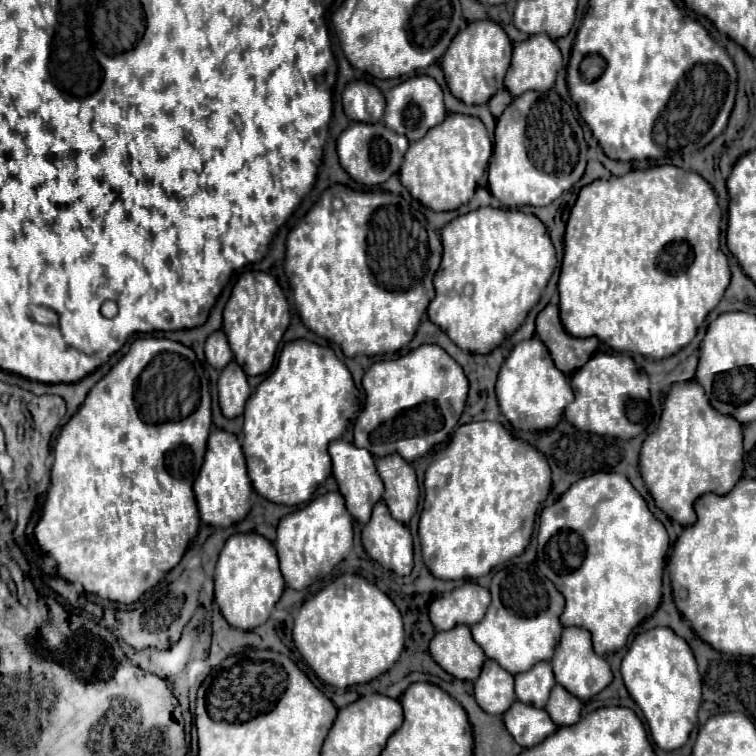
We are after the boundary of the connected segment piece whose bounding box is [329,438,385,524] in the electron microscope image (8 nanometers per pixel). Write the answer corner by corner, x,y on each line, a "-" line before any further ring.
339,438
339,440
333,440
329,444
329,454
331,454
331,460
333,460
333,476
339,484
339,492
345,496
345,502
347,502
347,508
351,512
351,516
365,524
371,516
371,510
373,510
373,504
377,500
381,500
383,496
383,490
385,486
381,484
381,478
377,474
377,468
375,468
375,458
369,450
365,448
357,448
355,444

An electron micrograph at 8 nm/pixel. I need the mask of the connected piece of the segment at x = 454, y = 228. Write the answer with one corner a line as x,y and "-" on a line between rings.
485,206
451,220
441,230
441,240
443,258
435,276
435,298
427,314
459,348
467,352
491,352
523,324
555,270
555,248
547,228
535,214

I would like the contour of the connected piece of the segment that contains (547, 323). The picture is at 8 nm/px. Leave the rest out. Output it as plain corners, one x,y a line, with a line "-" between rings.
547,304
537,316
537,336
549,348
557,368
571,376
581,364
585,364
597,350
597,338
575,338
567,334
559,320
559,306

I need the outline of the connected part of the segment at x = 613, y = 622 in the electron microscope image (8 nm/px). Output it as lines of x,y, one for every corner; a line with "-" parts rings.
595,472
591,476
583,476
581,480
573,482
555,504
543,508
539,516
537,566
565,596
561,624
589,630
593,638
593,650
599,656
623,648
631,630
659,607
667,550
669,536
665,526
655,518
627,476
617,472

